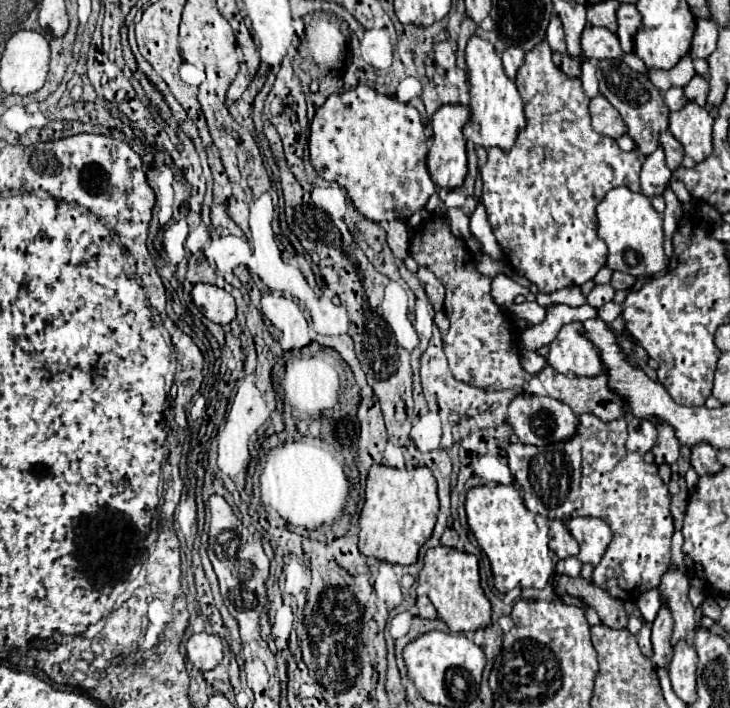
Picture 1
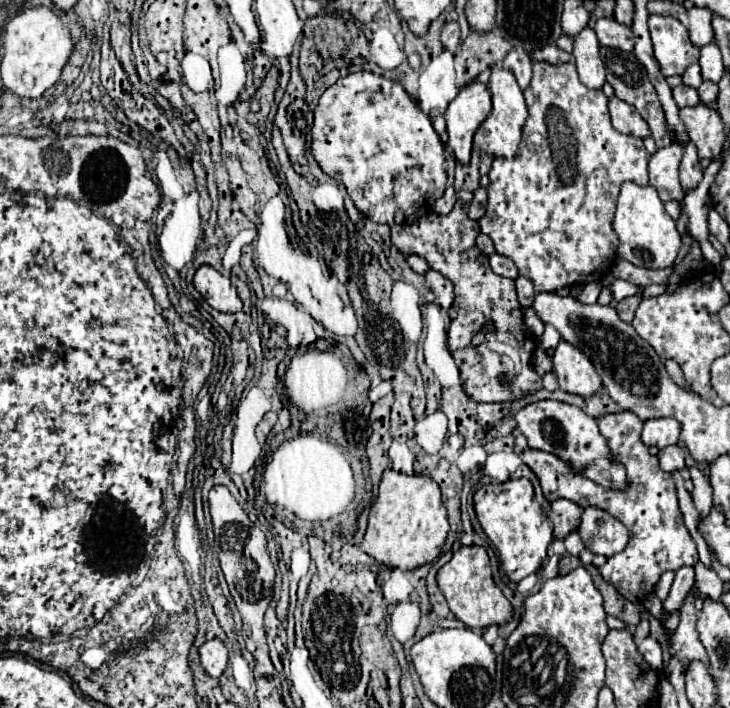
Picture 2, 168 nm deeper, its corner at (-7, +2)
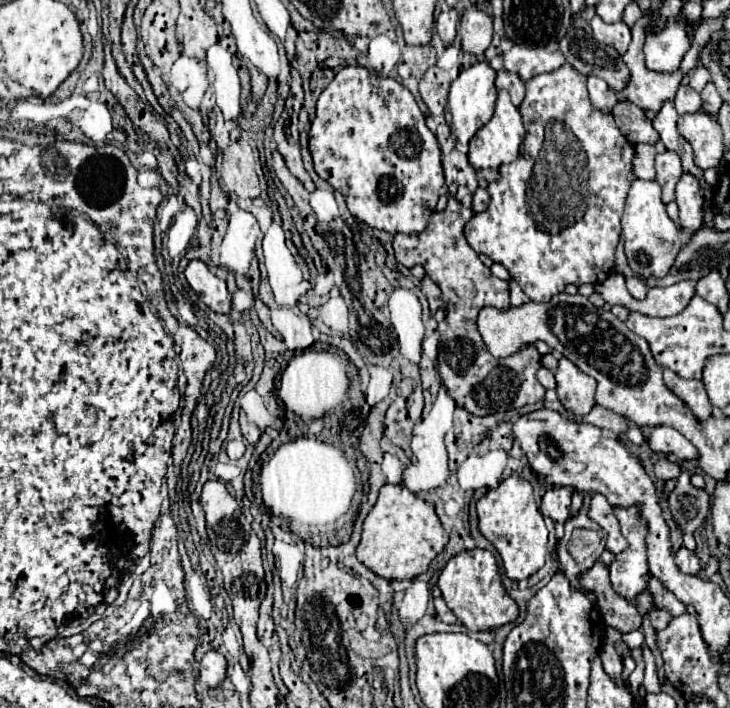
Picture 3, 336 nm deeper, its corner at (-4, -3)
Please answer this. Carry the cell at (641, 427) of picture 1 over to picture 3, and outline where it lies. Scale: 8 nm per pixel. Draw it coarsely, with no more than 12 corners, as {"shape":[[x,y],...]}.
{"shape":[[655,426],[647,442],[653,452],[697,458],[697,448],[681,432]]}

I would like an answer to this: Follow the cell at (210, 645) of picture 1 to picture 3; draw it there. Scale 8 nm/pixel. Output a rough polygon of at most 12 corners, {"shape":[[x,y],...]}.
{"shape":[[209,650],[199,662],[199,680],[215,688],[225,678],[225,656]]}

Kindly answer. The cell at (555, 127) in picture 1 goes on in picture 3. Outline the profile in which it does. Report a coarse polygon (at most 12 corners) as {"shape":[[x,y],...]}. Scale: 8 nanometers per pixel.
{"shape":[[563,64],[465,226],[533,302],[613,272],[635,148]]}

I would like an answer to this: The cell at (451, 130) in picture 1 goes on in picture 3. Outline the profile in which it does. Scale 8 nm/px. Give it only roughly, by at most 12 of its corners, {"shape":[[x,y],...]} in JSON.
{"shape":[[463,70],[449,92],[457,142],[467,146],[491,120],[495,70]]}

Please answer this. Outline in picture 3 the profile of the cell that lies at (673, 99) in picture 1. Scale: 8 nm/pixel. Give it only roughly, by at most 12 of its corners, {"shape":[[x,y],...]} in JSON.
{"shape":[[679,86],[675,108],[679,114],[701,110],[701,96],[691,86]]}

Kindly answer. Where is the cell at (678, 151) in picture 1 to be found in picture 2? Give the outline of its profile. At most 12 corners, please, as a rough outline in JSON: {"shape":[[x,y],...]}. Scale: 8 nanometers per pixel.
{"shape":[[692,143],[684,145],[680,185],[692,191],[702,181],[702,167]]}

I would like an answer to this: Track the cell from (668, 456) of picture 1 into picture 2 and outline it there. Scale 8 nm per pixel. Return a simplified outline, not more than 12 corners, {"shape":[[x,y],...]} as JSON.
{"shape":[[664,447],[658,453],[660,467],[668,473],[684,469],[684,449]]}

